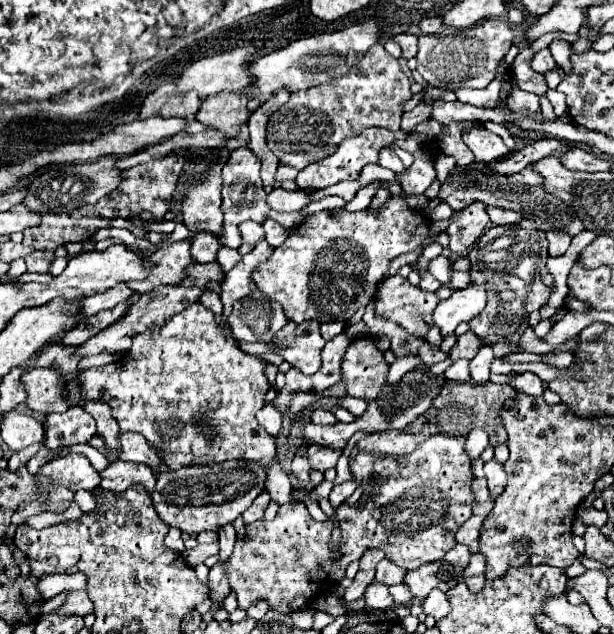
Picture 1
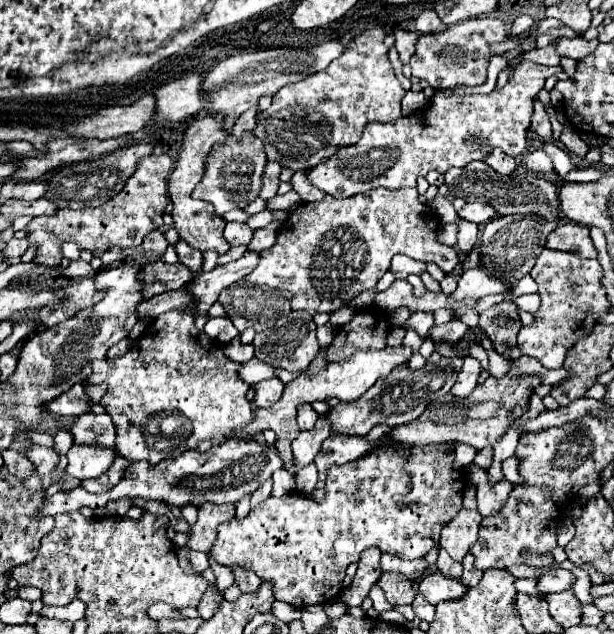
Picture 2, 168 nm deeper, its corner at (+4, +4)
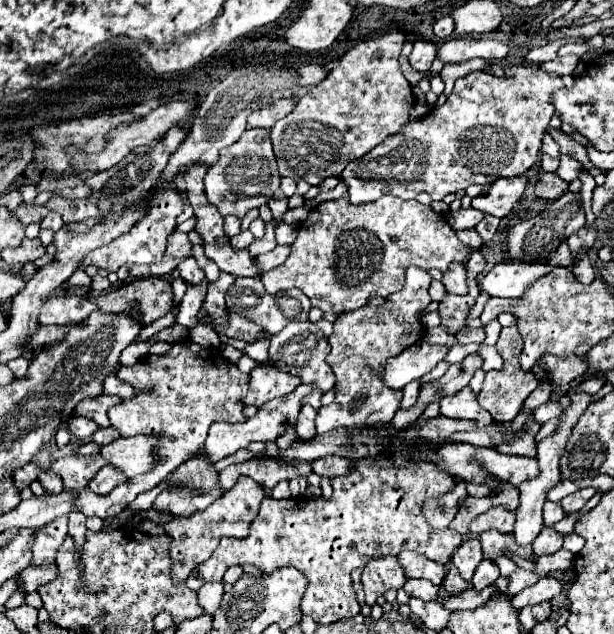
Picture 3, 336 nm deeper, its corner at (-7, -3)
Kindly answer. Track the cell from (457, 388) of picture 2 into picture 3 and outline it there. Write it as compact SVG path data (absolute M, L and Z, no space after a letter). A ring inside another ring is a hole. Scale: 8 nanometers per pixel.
M471 387L461 389L453 397L441 399L441 415L451 417L451 419L471 419L477 421L479 427L485 427L493 421L491 413L487 413L479 403Z

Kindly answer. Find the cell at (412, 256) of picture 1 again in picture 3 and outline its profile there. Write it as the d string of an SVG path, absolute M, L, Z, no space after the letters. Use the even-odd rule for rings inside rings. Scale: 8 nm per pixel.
M463 327L461 331L457 331L457 341L461 345L467 345L467 343L483 343L485 339L485 331L483 329L473 329L473 327Z

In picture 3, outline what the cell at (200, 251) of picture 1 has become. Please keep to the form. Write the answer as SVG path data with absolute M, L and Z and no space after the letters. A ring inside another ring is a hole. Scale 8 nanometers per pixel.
M187 257L187 261L183 261L179 267L179 275L187 281L187 283L201 283L203 279L205 279L205 273L203 273L203 269L195 263L195 259L193 257Z

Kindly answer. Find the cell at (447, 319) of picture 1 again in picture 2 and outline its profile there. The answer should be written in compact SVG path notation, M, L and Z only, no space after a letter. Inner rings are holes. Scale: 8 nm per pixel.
M484 266L472 268L472 270L464 270L464 274L458 280L458 288L456 292L450 296L450 302L460 302L466 298L484 298L488 294L504 294L512 288L512 284L500 282L498 278L490 276Z

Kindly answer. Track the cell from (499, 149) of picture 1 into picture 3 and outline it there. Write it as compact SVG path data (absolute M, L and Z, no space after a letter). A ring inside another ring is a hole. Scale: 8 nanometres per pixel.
M501 177L491 185L489 193L473 198L471 207L501 219L513 209L517 199L523 195L525 185L525 177Z

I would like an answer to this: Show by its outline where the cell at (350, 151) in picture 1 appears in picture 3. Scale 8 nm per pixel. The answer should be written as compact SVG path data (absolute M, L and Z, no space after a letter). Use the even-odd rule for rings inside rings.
M511 65L505 69L505 73L505 79L483 71L473 71L457 79L453 93L441 107L435 107L421 121L409 121L399 133L387 137L383 145L377 145L359 161L349 161L341 173L341 181L347 185L351 205L377 201L381 195L389 193L409 201L423 191L437 191L439 201L445 195L463 191L473 183L485 185L499 177L517 177L529 171L537 161L543 133L549 129L549 121L555 113L555 107L551 105L551 93L565 85L559 75L545 73L535 65Z

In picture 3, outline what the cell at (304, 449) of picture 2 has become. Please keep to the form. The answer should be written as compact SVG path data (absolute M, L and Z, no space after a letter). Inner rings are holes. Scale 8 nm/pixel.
M411 267L411 269L407 269L403 289L393 293L391 297L387 297L387 301L381 307L365 305L365 307L359 307L355 311L341 313L337 317L337 321L333 323L333 335L329 337L331 353L329 353L329 359L327 359L327 363L331 365L331 369L337 377L335 401L331 405L319 409L317 421L315 421L317 423L317 435L321 435L325 431L335 431L335 429L363 429L363 425L385 425L387 421L393 419L393 415L399 409L403 393L395 393L395 391L387 389L383 385L383 381L377 377L377 373L373 373L369 367L381 367L389 357L399 355L403 349L407 349L409 345L423 339L423 325L417 319L417 313L431 303L429 283L431 283L429 271L419 269L419 267Z

